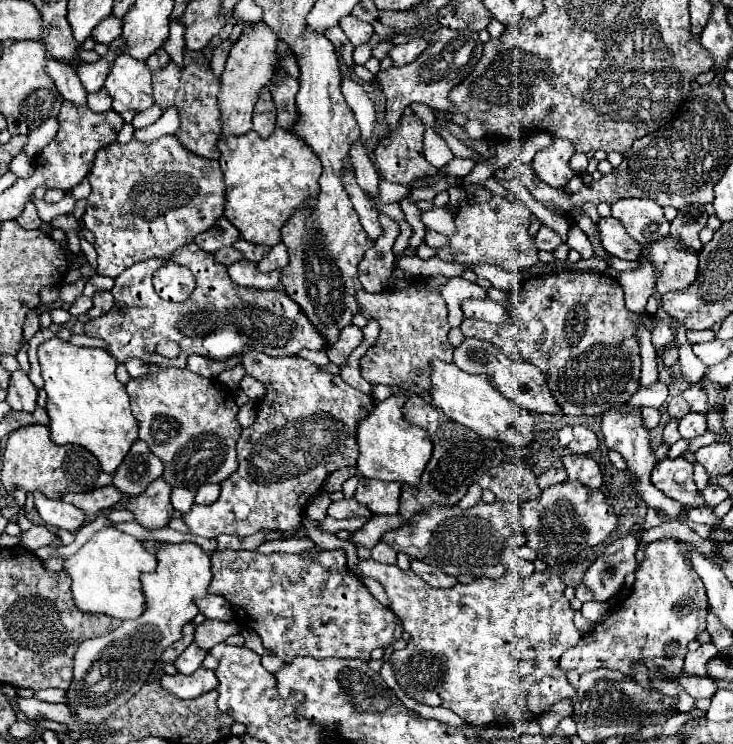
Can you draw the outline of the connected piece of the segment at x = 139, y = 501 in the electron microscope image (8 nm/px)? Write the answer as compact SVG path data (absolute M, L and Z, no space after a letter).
M156 479L146 487L144 493L130 497L126 509L134 513L136 523L140 523L144 529L166 527L172 517L170 485L164 483L164 479Z

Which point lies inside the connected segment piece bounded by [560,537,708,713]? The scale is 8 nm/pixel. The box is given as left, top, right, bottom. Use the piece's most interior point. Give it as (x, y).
(666, 610)

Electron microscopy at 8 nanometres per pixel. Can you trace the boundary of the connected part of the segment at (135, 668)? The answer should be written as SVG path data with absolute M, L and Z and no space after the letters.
M186 541L186 543L162 543L156 551L156 559L158 559L158 569L154 573L146 573L140 577L144 587L144 597L146 597L146 611L142 613L142 617L134 621L124 621L112 633L86 639L78 645L78 651L74 657L74 681L72 681L72 687L68 689L68 699L80 723L98 725L100 721L108 719L108 715L112 715L122 703L126 703L130 695L140 691L154 663L162 657L164 649L176 643L182 637L182 627L198 615L198 607L194 601L204 597L210 585L210 579L212 579L210 555L200 545Z

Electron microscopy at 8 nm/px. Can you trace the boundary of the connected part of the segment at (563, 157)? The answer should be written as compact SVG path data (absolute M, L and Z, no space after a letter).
M554 139L554 143L536 153L532 161L532 169L540 181L550 187L564 187L572 177L572 169L568 167L570 157L574 155L574 147L570 141Z

